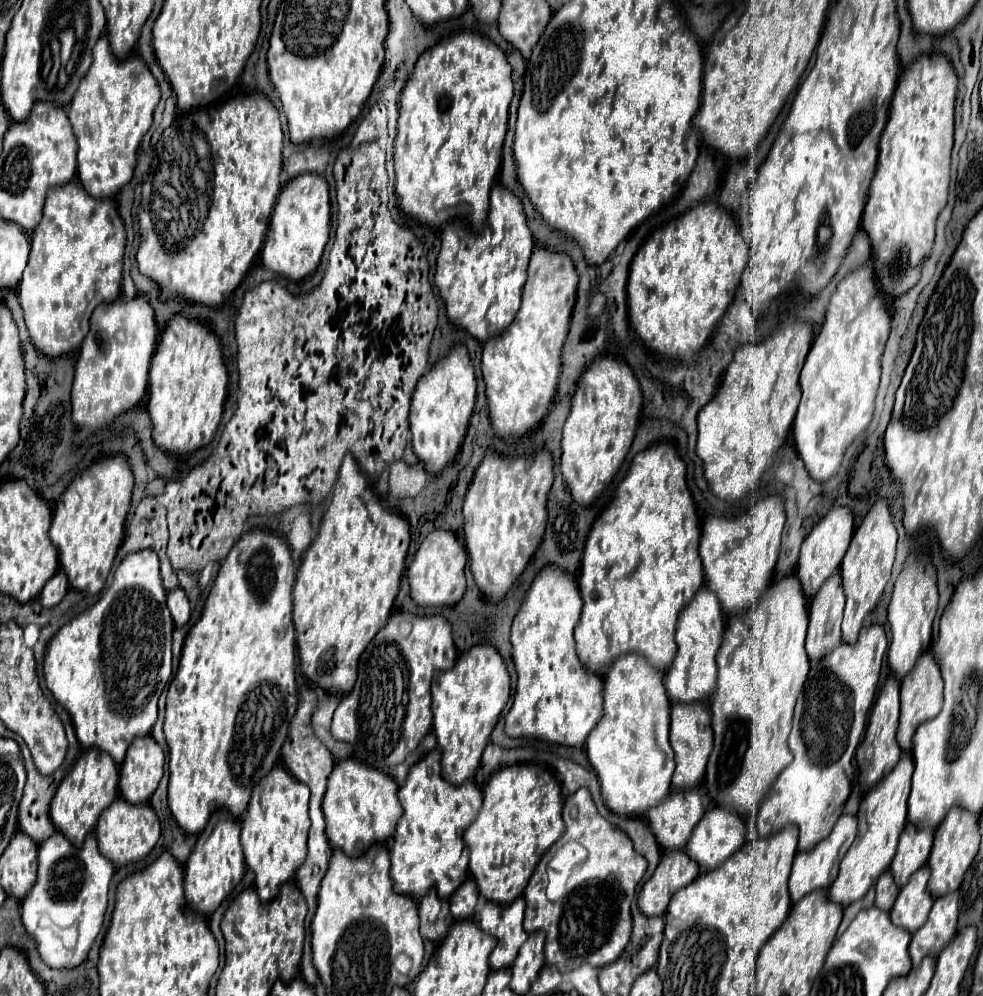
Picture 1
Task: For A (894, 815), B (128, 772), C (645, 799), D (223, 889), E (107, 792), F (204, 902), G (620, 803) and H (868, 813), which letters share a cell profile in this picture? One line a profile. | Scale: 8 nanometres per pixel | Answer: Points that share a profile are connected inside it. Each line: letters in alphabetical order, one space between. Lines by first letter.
A H
B
C G
D F
E

